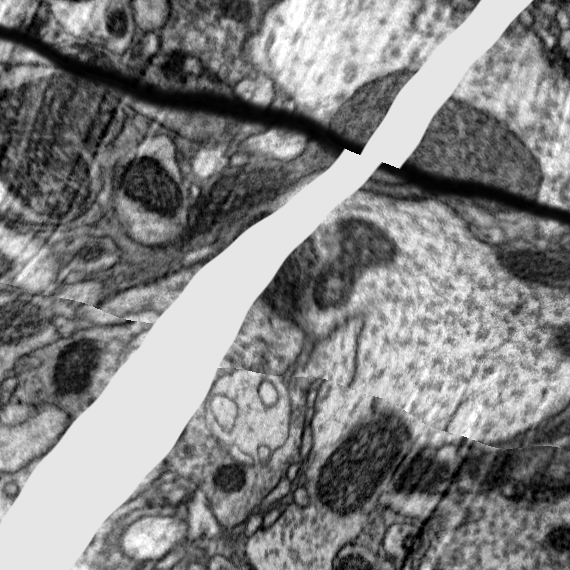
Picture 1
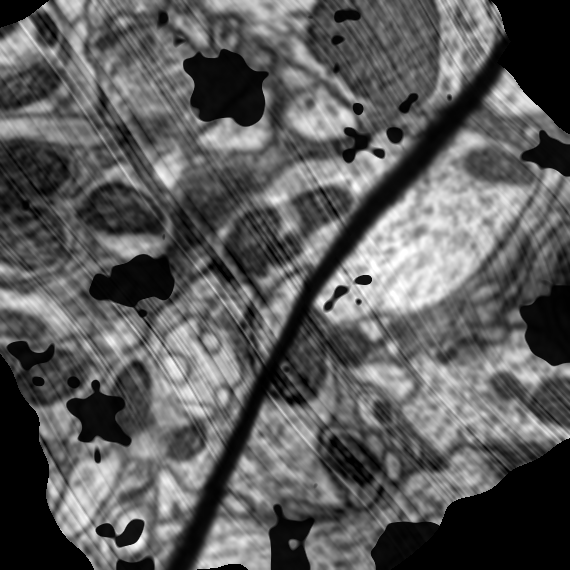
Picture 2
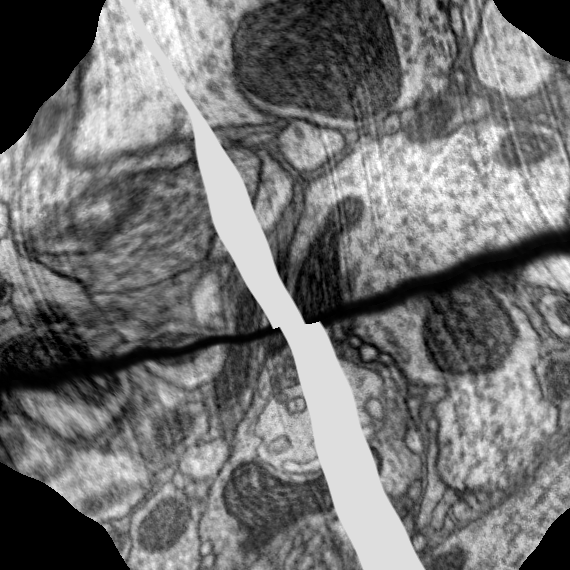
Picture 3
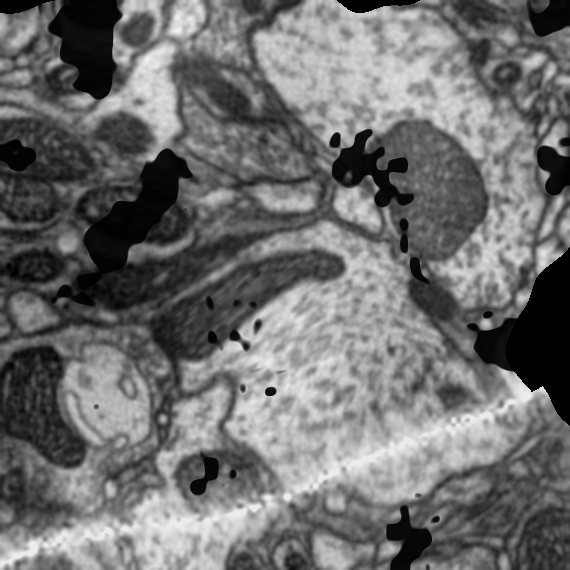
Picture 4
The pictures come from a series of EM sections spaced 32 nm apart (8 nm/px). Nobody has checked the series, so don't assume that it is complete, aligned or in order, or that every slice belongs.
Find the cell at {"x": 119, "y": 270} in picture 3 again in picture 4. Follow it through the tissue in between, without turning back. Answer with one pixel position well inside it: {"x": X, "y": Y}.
{"x": 241, "y": 147}

